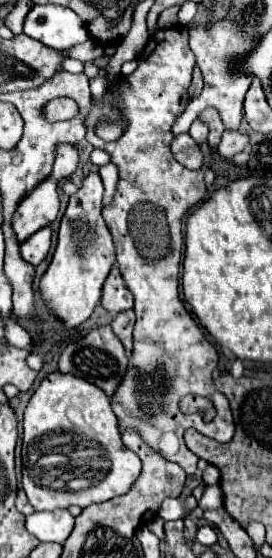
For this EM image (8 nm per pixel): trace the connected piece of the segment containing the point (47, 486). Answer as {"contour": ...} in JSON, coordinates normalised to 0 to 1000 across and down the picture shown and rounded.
{"contour":[[[188,667],[180,674],[165,674],[114,710],[85,753],[85,878],[121,910],[210,914],[261,903],[313,910],[349,900],[386,900],[401,892],[460,885],[474,871],[504,860],[511,846],[518,824],[504,814],[452,799],[430,749],[401,724],[401,710],[342,685],[320,685],[268,670]]]}

